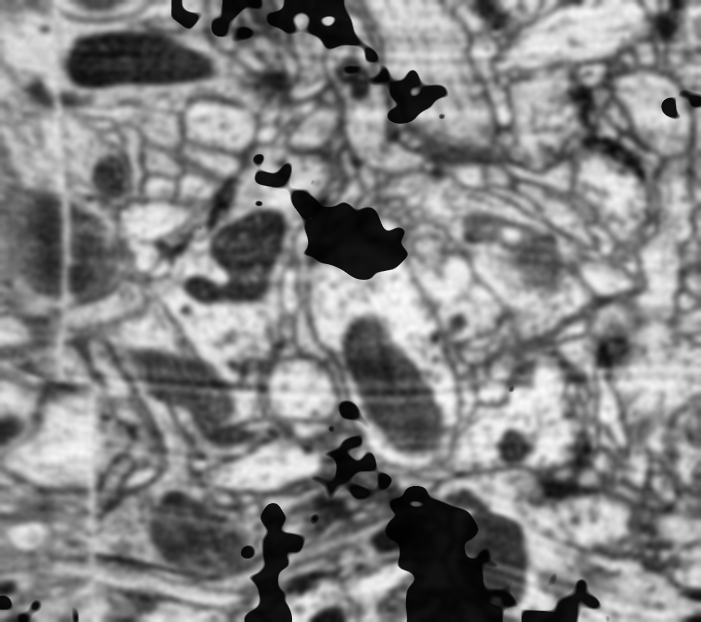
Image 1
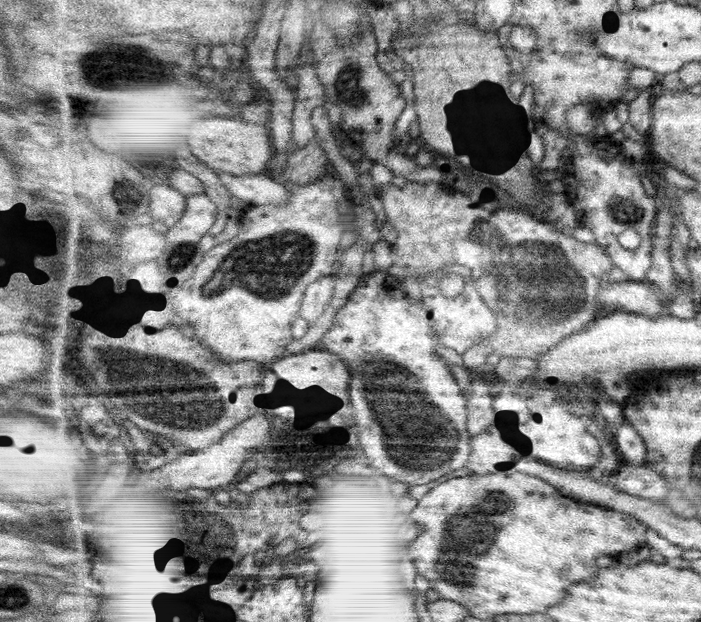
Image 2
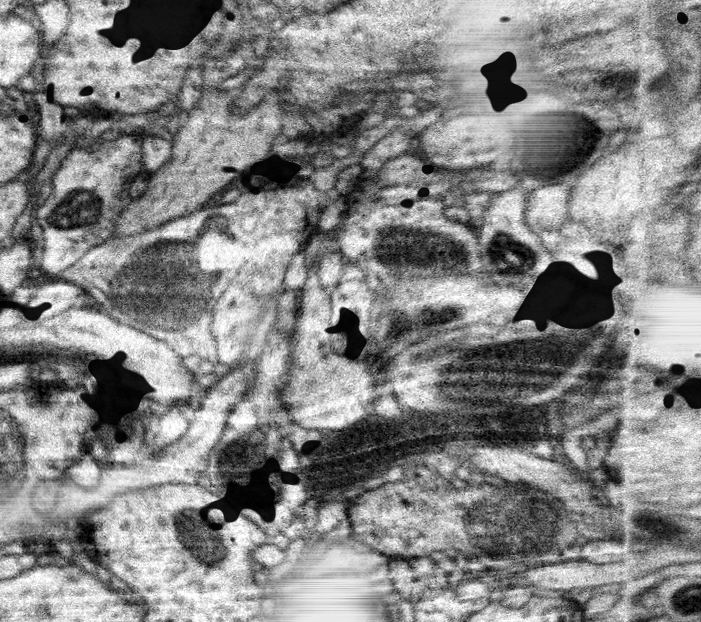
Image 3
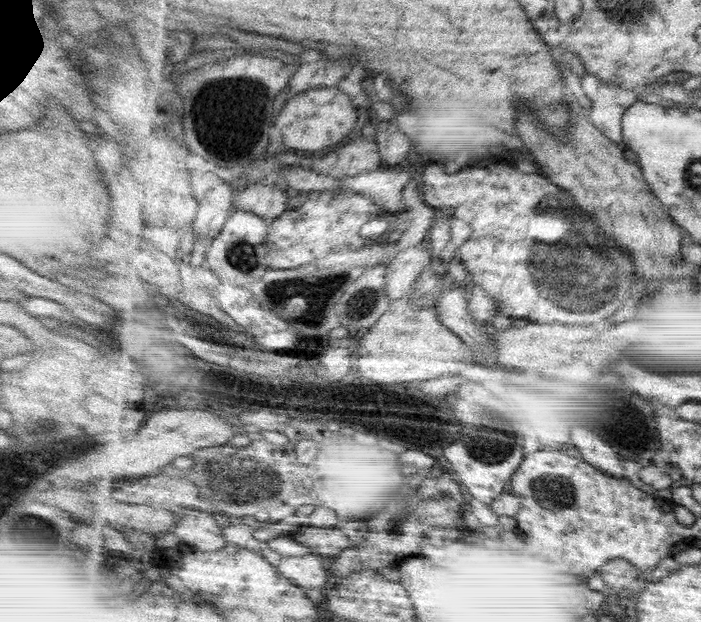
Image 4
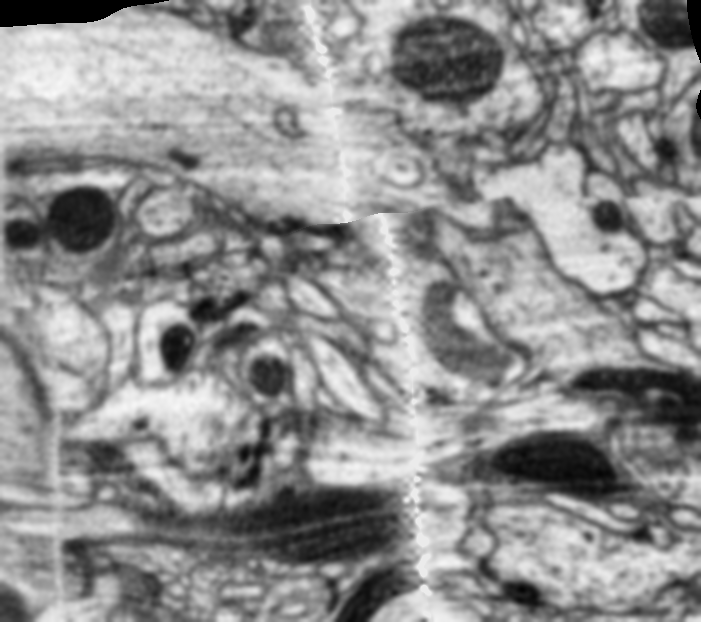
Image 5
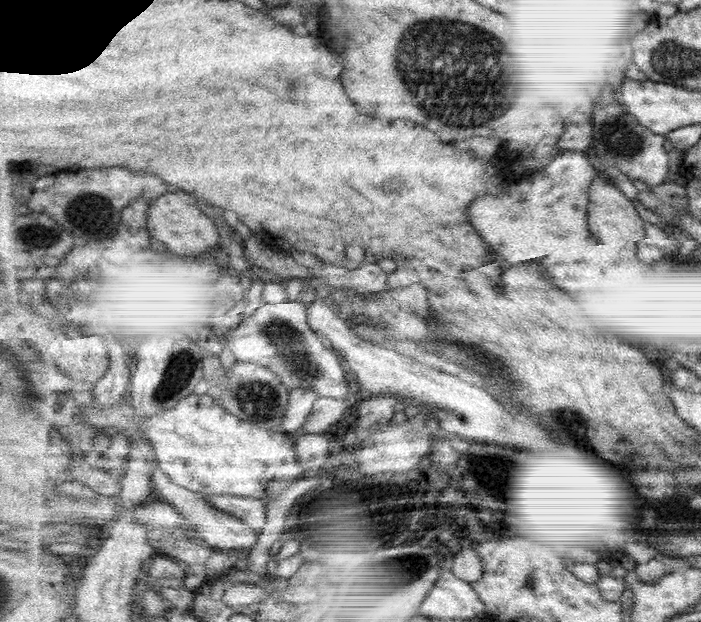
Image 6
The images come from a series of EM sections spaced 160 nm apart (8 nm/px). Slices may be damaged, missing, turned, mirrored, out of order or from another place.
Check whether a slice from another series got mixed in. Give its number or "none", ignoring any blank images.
none

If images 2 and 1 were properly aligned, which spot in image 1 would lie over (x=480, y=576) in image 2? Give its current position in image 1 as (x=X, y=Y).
(x=516, y=587)

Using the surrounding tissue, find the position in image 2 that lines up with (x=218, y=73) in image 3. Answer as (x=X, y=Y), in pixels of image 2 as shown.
(x=471, y=51)

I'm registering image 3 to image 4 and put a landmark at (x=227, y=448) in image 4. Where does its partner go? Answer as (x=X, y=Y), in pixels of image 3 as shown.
(x=517, y=495)

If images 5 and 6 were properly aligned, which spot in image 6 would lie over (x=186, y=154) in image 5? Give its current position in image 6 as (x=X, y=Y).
(x=194, y=147)

